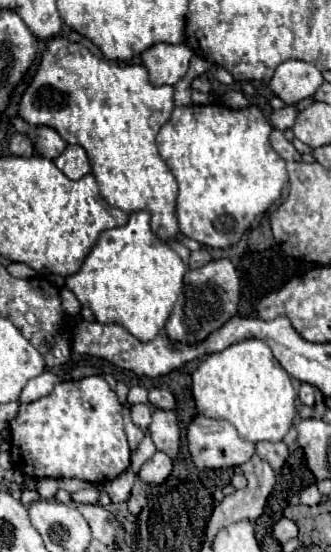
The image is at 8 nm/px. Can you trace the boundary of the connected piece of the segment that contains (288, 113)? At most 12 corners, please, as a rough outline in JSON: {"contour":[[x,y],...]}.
{"contour":[[285,106],[269,116],[271,126],[287,130],[297,118],[295,106]]}

